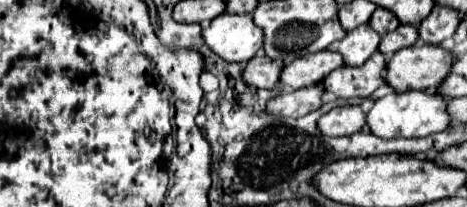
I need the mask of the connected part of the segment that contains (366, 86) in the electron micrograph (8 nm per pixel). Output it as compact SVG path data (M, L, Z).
M377 51L359 67L343 65L327 75L323 87L337 97L369 97L377 87L385 83L387 59Z

